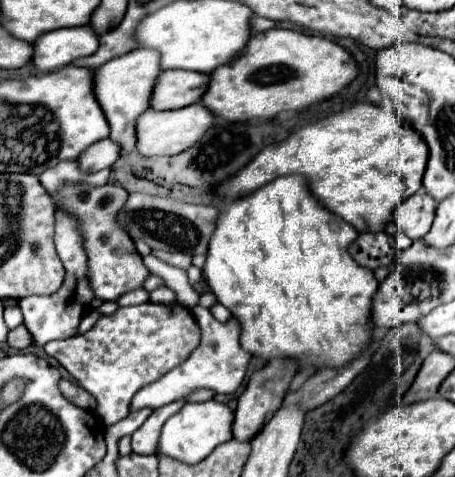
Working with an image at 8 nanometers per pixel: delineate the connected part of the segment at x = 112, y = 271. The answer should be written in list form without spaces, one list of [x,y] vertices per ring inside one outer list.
[[[64,183],[54,199],[56,205],[78,221],[82,233],[84,251],[88,253],[88,283],[94,291],[94,297],[100,301],[116,301],[120,295],[140,289],[150,271],[144,267],[140,253],[134,247],[134,241],[116,225],[116,213],[124,205],[128,193],[120,185],[100,185],[90,187],[88,183]]]

